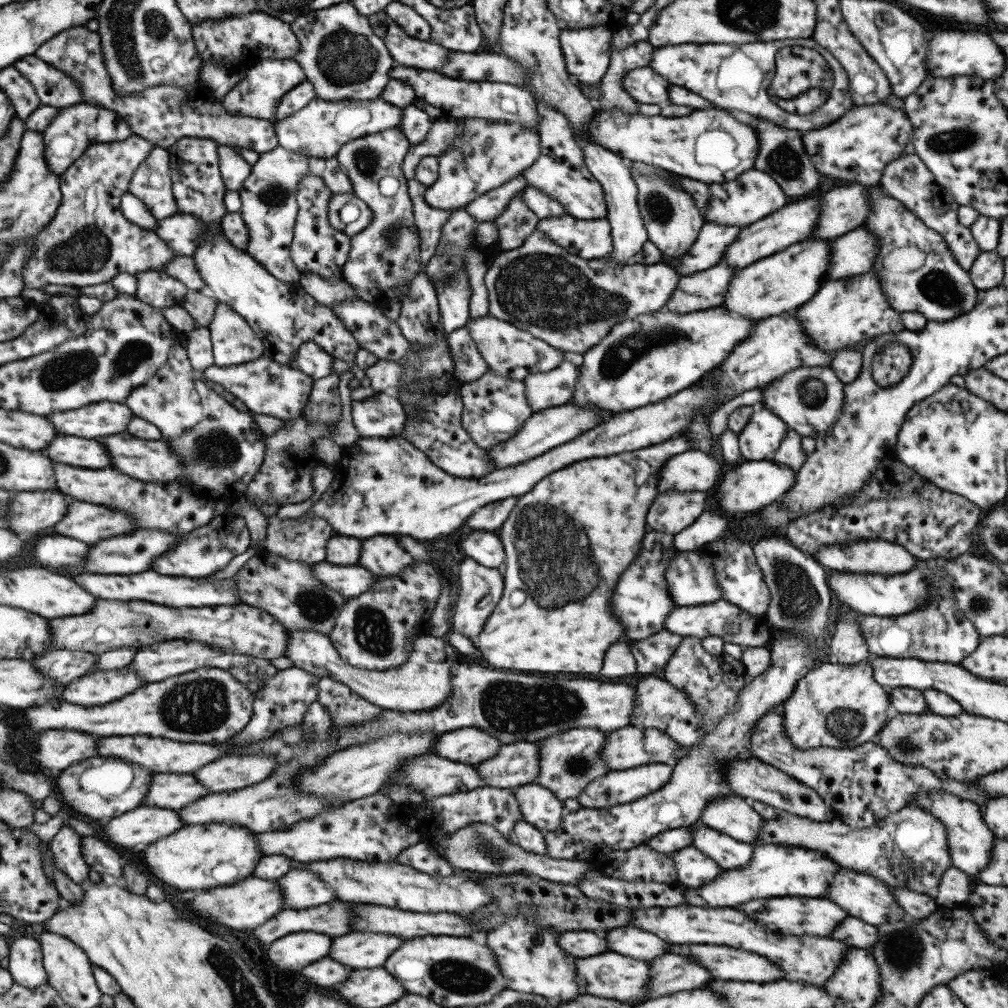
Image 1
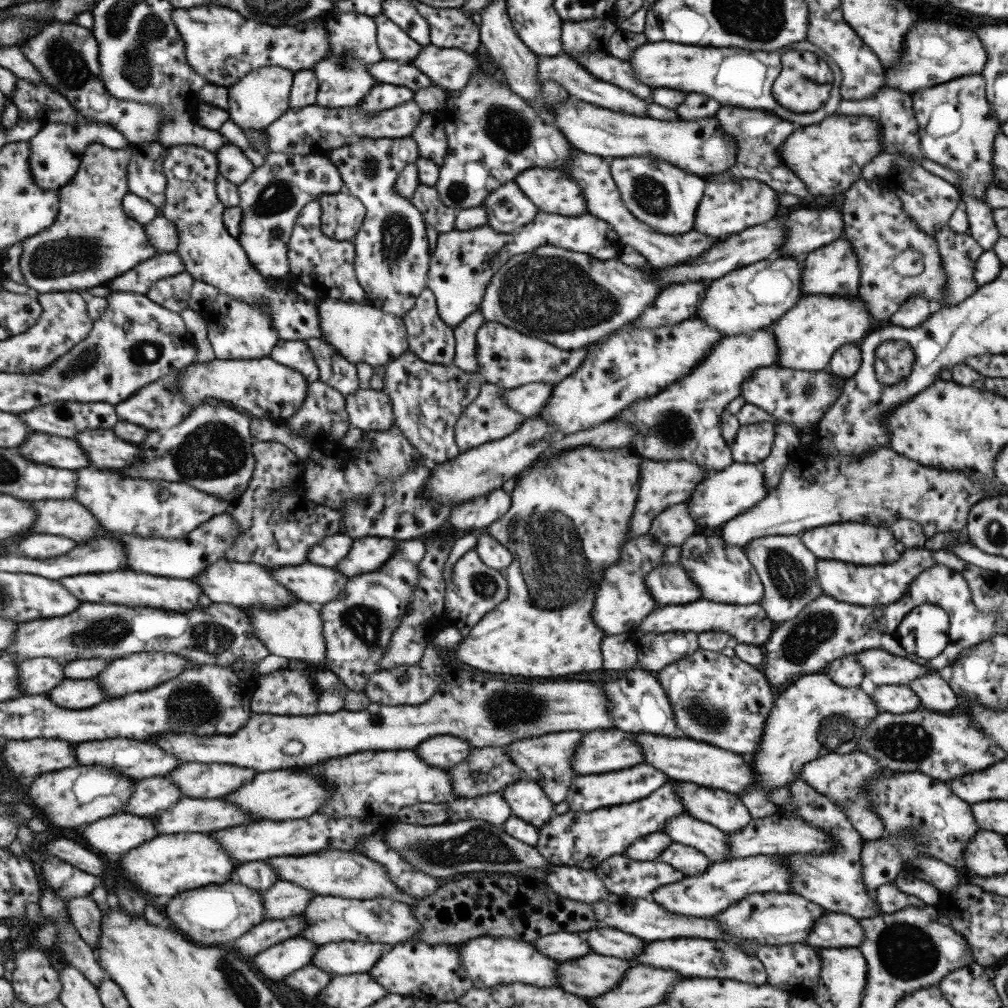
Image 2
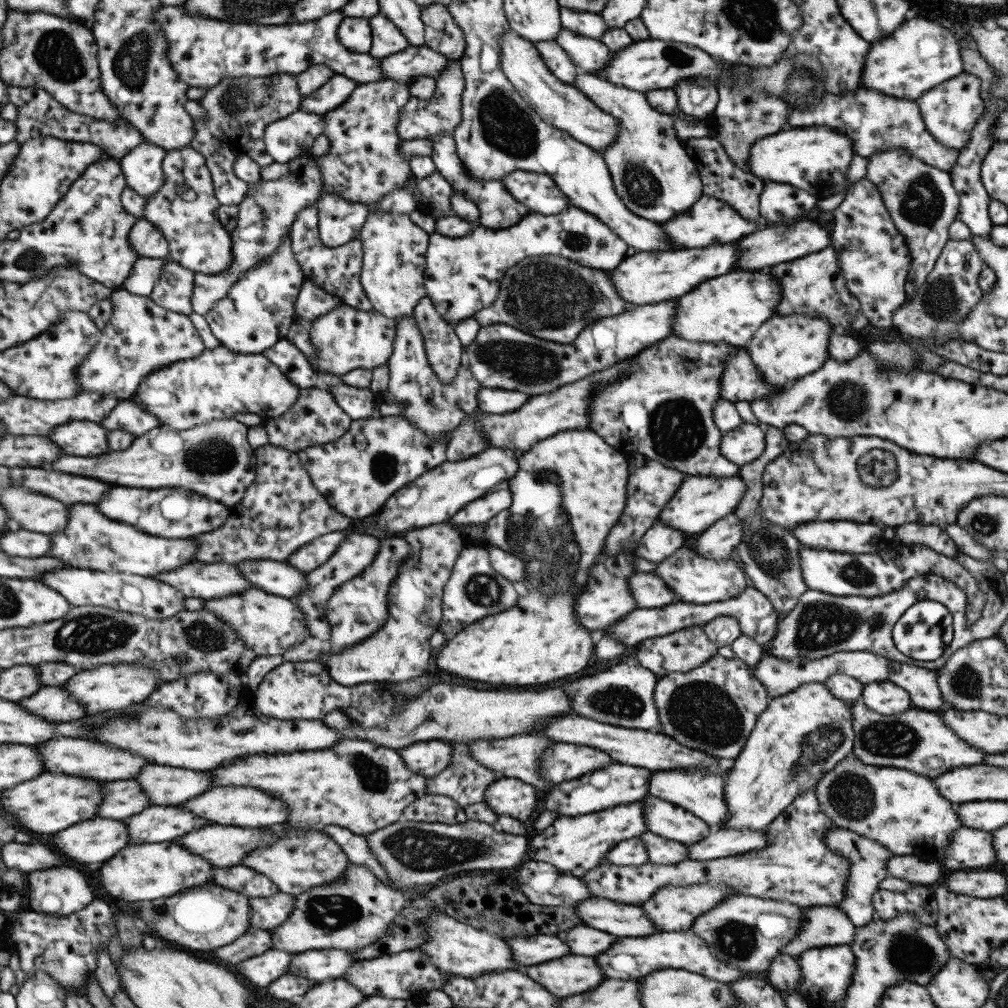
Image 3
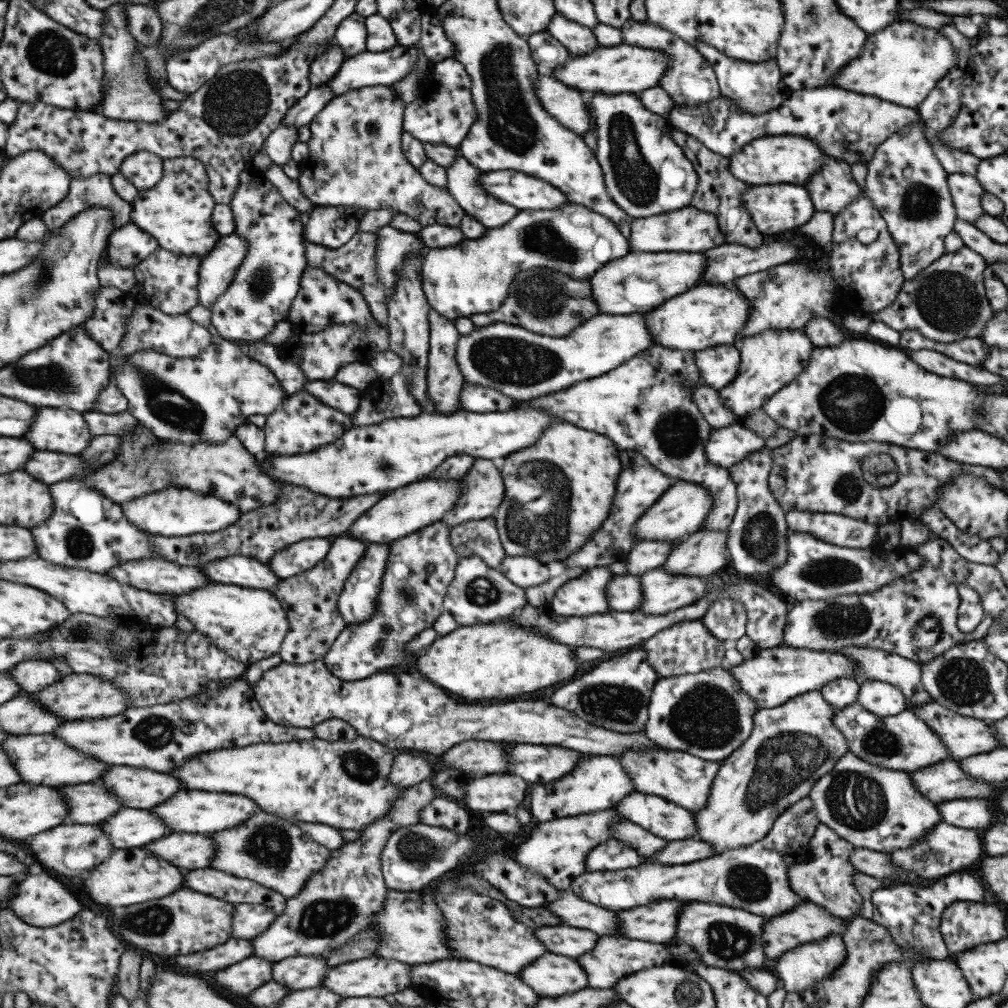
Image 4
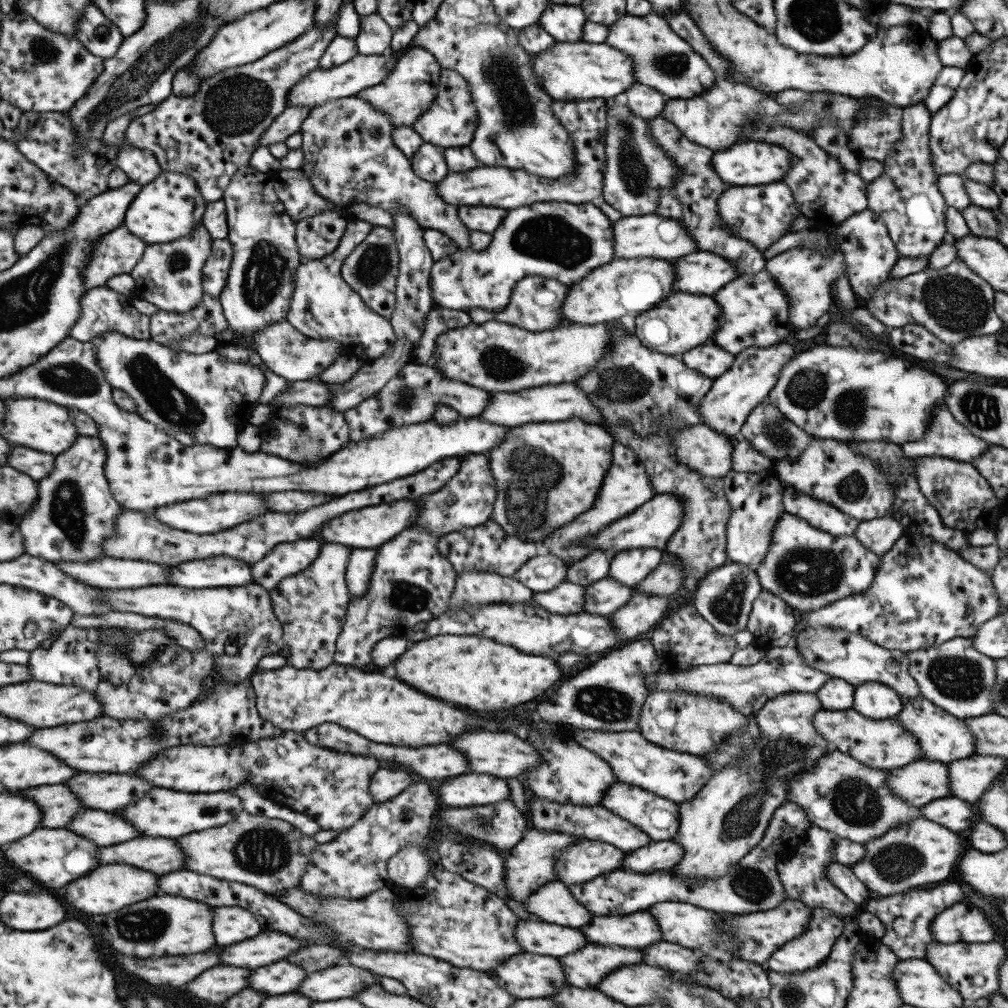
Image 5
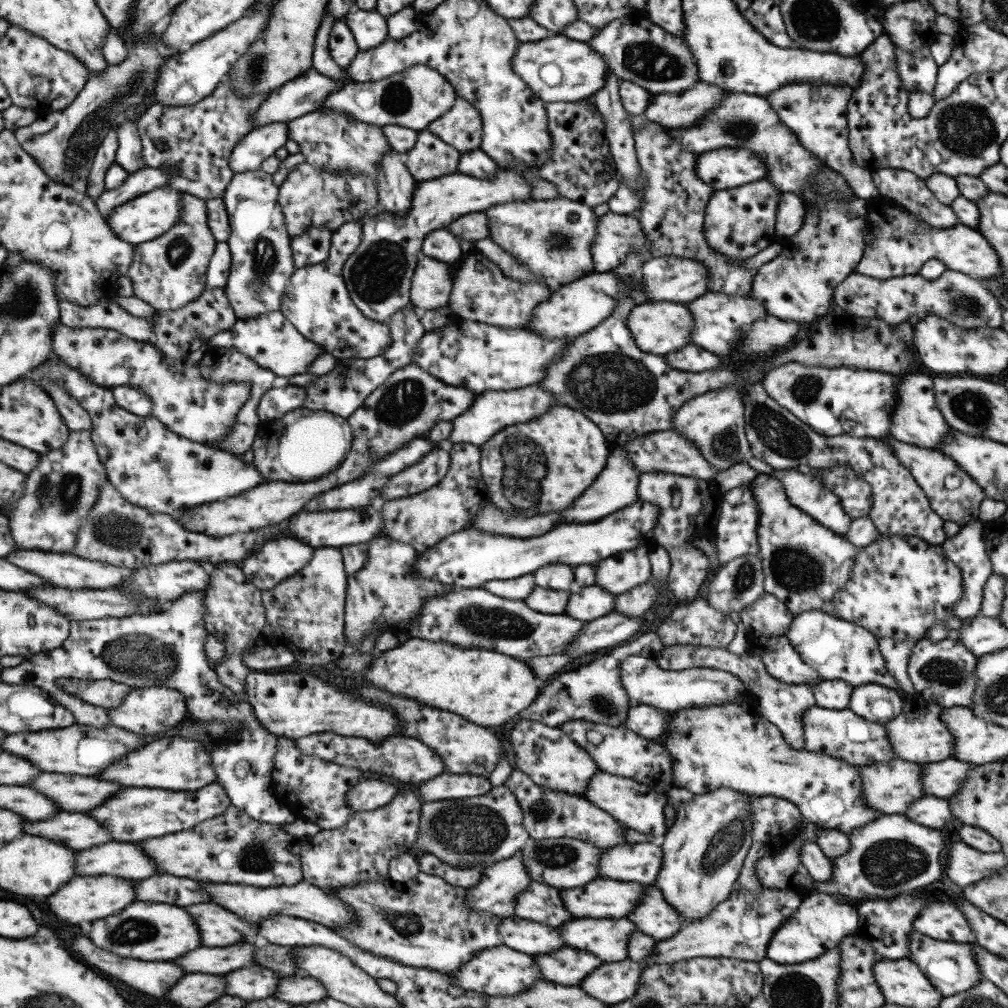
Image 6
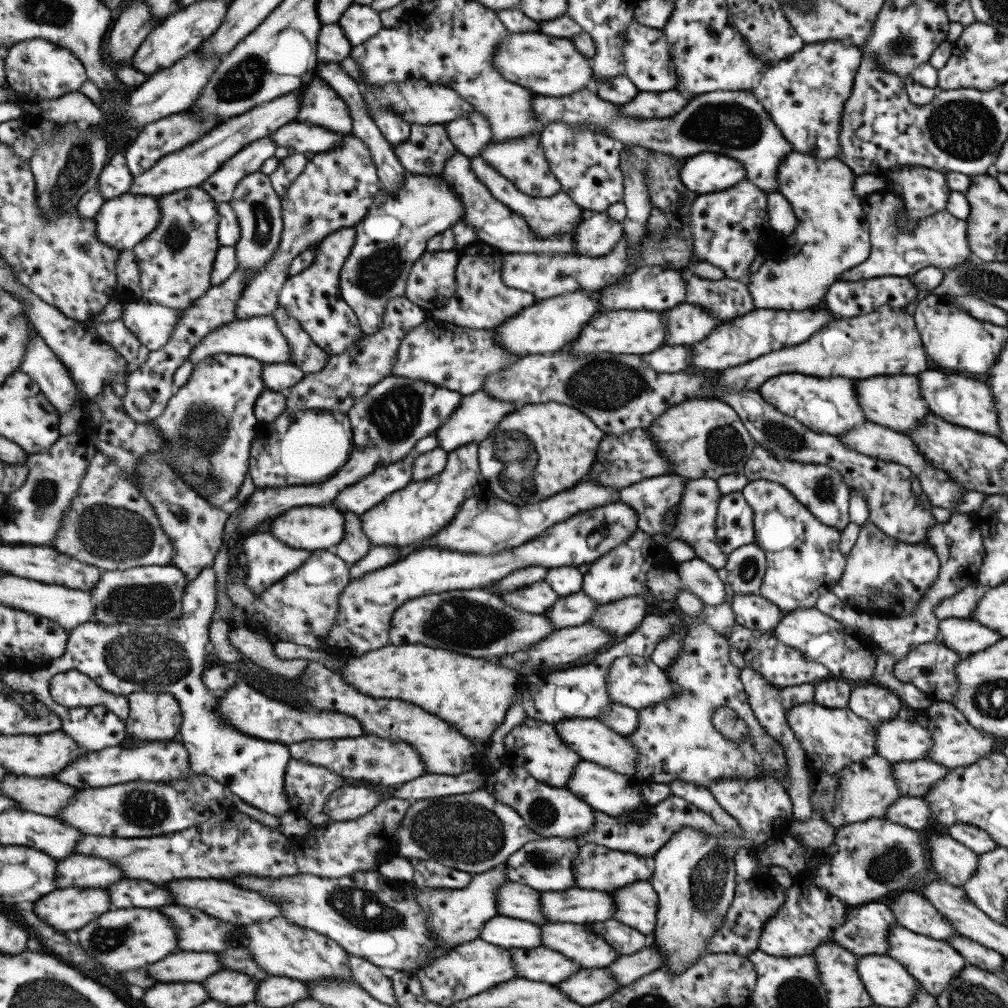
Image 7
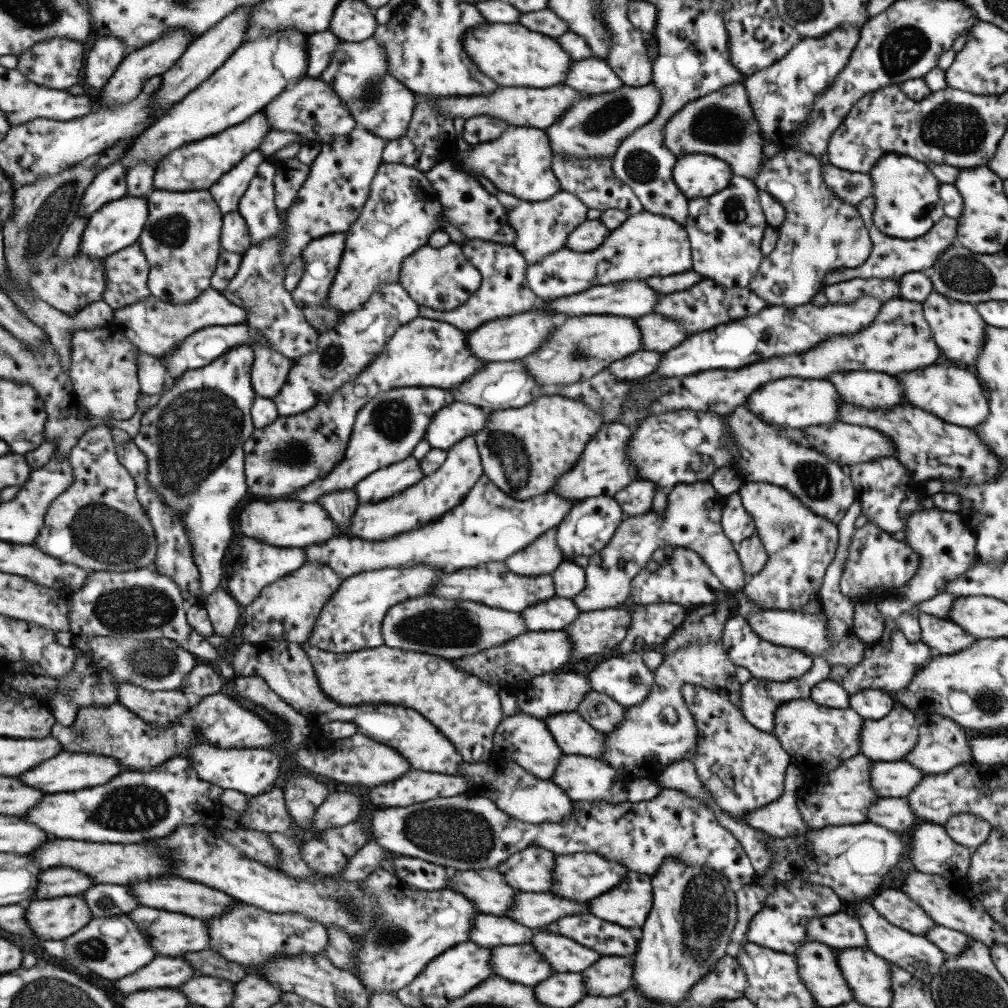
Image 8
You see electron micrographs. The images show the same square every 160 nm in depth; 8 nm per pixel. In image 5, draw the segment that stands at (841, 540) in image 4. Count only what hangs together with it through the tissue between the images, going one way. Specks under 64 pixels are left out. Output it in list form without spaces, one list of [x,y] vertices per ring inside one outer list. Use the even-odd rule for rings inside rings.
[[[793,488],[782,490],[782,507],[787,514],[802,518],[809,526],[834,537],[853,535],[858,520],[843,514],[829,503],[813,500]]]

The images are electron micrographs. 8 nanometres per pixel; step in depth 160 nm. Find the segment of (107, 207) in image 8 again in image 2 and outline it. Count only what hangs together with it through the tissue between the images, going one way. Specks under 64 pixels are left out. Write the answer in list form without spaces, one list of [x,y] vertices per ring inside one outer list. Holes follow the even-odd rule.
[[[192,144],[169,146],[162,160],[162,169],[166,185],[159,214],[175,225],[178,241],[174,251],[192,280],[214,286],[222,297],[229,296],[251,304],[267,304],[278,340],[318,338],[324,342],[316,304],[305,300],[294,291],[293,286],[289,287],[289,283],[282,286],[279,282],[268,282],[271,277],[261,276],[252,267],[238,240],[225,230],[222,221],[224,206],[215,192],[214,180],[218,175],[216,154]]]

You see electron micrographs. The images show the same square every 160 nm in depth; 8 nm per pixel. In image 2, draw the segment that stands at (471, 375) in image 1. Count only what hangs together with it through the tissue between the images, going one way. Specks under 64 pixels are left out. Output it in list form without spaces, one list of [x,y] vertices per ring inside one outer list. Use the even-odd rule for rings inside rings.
[[[477,310],[452,327],[454,350],[451,367],[457,366],[463,372],[471,373],[477,373],[480,370],[475,359],[475,335],[484,322],[483,315]]]

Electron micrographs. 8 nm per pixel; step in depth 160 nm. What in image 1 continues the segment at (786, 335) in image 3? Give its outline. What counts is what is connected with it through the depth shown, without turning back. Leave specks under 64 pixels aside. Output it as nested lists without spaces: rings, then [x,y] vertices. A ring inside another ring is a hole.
[[[872,271],[840,280],[825,280],[807,302],[793,311],[800,328],[812,344],[819,351],[827,353],[837,349],[858,347],[880,334],[896,333],[904,329],[899,312],[895,312],[888,305]]]

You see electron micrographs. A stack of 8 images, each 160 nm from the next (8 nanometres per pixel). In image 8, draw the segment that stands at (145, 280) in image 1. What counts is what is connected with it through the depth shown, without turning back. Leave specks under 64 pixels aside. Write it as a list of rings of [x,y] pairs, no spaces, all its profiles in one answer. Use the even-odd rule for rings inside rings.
[[[153,189],[145,196],[149,220],[138,238],[148,262],[146,287],[151,295],[171,304],[185,304],[210,283],[220,248],[222,214],[207,189],[168,191]]]

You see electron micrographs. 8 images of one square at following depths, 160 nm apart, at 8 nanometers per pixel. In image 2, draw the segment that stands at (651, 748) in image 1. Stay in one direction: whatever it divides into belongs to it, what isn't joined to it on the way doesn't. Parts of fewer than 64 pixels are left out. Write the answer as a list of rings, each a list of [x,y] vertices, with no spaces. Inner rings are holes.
[[[617,728],[585,732],[570,758],[574,774],[601,774],[643,763],[634,733]]]

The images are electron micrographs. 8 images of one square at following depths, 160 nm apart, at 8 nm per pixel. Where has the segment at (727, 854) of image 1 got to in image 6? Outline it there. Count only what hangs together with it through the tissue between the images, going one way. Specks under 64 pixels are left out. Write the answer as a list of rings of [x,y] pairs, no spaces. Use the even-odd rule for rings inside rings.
[[[597,771],[597,774],[593,774],[589,778],[582,796],[595,806],[608,812],[621,826],[631,830],[634,834],[653,835],[654,839],[660,840],[667,832],[662,813],[663,805],[667,802],[666,796],[645,783]]]

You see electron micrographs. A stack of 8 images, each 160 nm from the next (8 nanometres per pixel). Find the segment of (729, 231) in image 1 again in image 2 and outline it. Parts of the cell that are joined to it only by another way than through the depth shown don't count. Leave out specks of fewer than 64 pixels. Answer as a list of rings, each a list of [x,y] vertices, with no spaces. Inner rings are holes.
[[[479,46],[471,54],[483,65],[484,71],[477,71],[468,78],[463,88],[448,93],[444,100],[444,108],[441,113],[446,125],[447,153],[442,165],[439,166],[438,179],[434,184],[439,195],[439,200],[449,208],[461,210],[473,208],[482,204],[483,199],[498,186],[511,182],[517,174],[529,168],[551,168],[559,169],[561,165],[567,165],[566,174],[581,189],[581,196],[586,202],[586,212],[595,218],[606,222],[618,236],[622,246],[631,246],[635,252],[639,252],[646,262],[654,269],[677,266],[691,260],[694,256],[701,254],[710,246],[713,246],[719,238],[711,238],[691,230],[678,235],[666,235],[655,232],[643,222],[637,220],[621,202],[617,187],[614,185],[610,175],[609,161],[594,154],[587,154],[574,149],[568,140],[553,125],[546,125],[538,114],[530,107],[530,103],[512,93],[499,75],[495,75],[490,67],[490,60],[486,48]]]

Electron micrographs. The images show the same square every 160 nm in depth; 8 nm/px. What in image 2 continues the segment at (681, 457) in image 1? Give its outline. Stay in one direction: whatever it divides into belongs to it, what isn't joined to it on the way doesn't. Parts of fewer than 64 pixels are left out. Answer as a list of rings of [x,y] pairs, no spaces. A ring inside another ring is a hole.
[[[643,459],[639,464],[639,494],[635,502],[635,510],[629,520],[627,540],[648,532],[651,521],[668,506],[685,502],[695,486],[709,475],[705,468],[700,468],[688,460],[649,460]]]

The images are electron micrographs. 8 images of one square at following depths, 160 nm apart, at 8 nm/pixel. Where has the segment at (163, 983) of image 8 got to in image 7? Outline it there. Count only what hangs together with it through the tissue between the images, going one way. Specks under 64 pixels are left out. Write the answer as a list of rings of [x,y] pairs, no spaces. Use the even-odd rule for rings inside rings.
[[[175,952],[155,962],[155,966],[147,966],[147,974],[157,982],[201,982],[203,978],[215,974],[217,970],[219,970],[217,956],[211,952]]]

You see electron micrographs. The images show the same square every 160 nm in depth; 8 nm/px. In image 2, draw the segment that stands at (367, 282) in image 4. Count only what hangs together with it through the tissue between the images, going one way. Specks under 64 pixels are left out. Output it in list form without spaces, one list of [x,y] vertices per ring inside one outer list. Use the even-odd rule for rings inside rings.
[[[318,199],[310,200],[299,212],[293,225],[289,242],[287,242],[287,260],[288,272],[292,276],[294,282],[306,283],[309,288],[315,290],[319,300],[332,298],[333,300],[341,300],[343,302],[364,302],[364,292],[362,286],[359,286],[353,270],[354,261],[354,244],[351,240],[333,240],[327,238],[319,227],[320,220],[320,204]]]

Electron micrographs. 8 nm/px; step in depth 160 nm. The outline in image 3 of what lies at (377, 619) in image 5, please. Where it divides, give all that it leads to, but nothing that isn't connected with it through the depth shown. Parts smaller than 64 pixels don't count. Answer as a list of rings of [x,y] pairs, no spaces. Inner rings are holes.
[[[446,521],[410,529],[400,534],[407,541],[408,555],[389,585],[387,616],[375,634],[365,640],[328,655],[325,667],[329,676],[341,686],[358,683],[393,683],[419,676],[431,665],[434,650],[428,643],[441,622],[442,590],[449,580],[455,559],[460,553],[462,538],[455,526]]]

